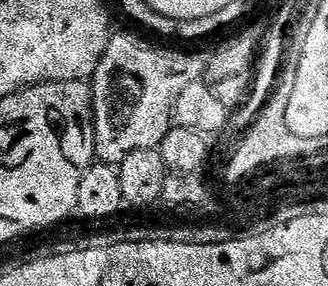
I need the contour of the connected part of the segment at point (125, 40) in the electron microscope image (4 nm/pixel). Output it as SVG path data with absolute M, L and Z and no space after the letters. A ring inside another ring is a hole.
M116 34L109 37L106 52L98 60L96 70L90 79L92 92L92 113L90 115L90 133L96 143L96 158L104 164L119 164L130 152L155 150L163 138L174 126L172 109L178 96L196 66L195 53L183 54L180 50L163 50L160 46L151 46L143 42L136 34Z

